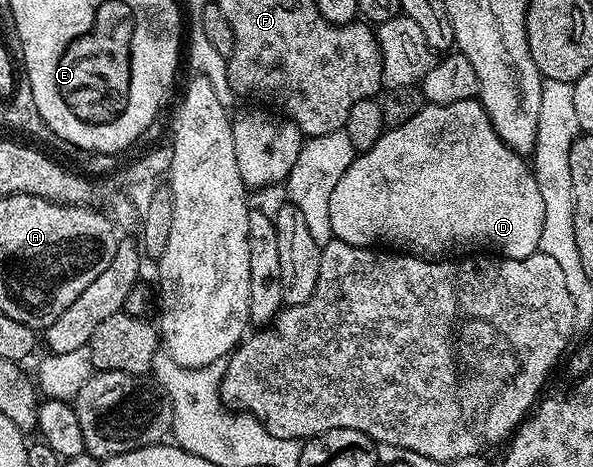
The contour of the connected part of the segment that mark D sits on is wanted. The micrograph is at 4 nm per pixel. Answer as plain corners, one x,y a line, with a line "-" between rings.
477,99
451,104
427,103
420,114
408,118
395,128
386,128
379,140
367,152
359,152
354,157
352,166
344,170
344,178
336,182
332,190
332,202
328,202
328,218
332,218
333,239
343,240
352,246
373,248
381,246
386,250
393,250
398,254
420,256
423,258
442,258
453,250
457,244
475,244
475,249
485,250
487,253
501,256
507,260
523,260
540,249
540,230
544,230
544,198
540,198
540,186
536,186
533,167
528,163
527,157
513,152
502,141
500,134
486,118
484,106

